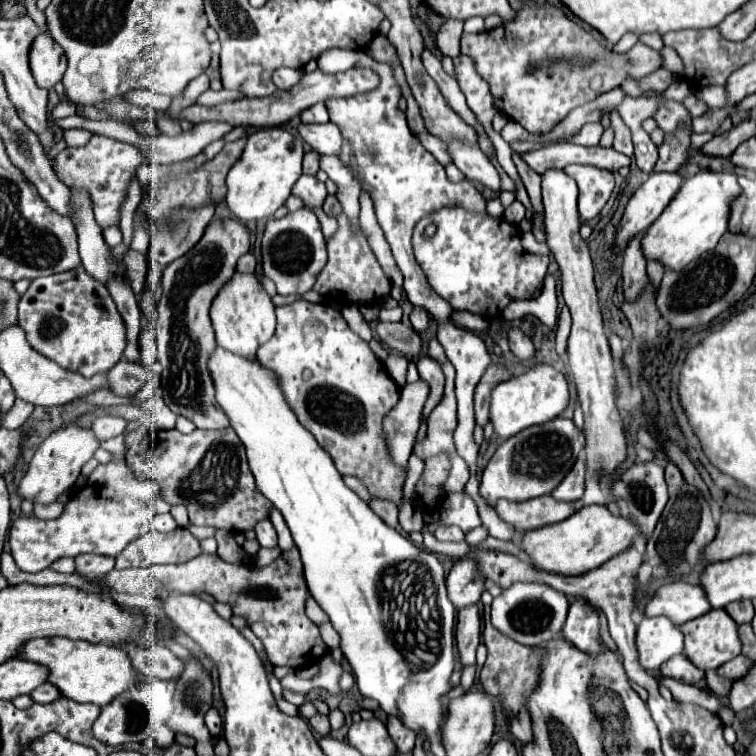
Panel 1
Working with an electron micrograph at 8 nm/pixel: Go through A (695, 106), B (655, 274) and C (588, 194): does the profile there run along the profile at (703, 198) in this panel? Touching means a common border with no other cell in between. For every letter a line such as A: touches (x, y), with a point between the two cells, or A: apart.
A: apart
B: touches (658, 261)
C: apart

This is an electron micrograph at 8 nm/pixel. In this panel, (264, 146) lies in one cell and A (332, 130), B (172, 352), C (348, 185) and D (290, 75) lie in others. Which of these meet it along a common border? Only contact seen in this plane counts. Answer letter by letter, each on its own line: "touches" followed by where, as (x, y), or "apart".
A: touches (302, 139)
B: touches (238, 220)
C: apart
D: apart

